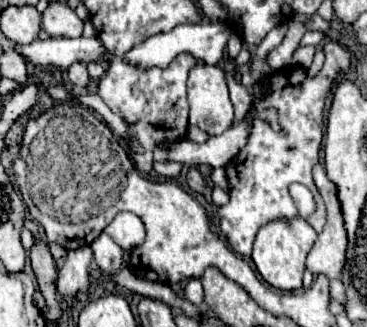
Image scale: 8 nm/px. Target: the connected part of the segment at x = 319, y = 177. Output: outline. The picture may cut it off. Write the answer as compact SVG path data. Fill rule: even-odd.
M316 164L314 168L314 182L324 198L326 204L326 226L318 234L308 258L306 258L306 268L316 276L324 274L330 280L340 278L340 272L344 268L344 258L346 258L346 230L342 222L342 212L340 212L340 202L336 196L336 186L328 180L324 166Z

